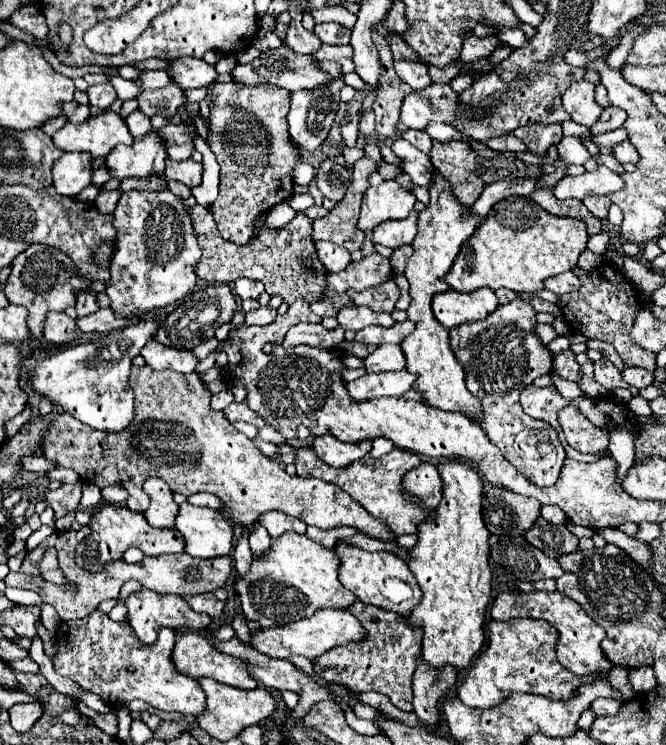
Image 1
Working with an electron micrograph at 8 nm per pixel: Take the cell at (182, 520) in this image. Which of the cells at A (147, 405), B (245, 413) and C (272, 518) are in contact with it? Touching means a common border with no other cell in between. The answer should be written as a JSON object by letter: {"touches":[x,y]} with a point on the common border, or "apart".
{"A":{"touches":[227,516]},"B":"apart","C":"apart"}

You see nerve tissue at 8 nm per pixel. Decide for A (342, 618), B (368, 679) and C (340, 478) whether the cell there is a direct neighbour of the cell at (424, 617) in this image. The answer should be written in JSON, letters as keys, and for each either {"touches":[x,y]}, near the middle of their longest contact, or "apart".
{"A":"apart","B":{"touches":[421,635]},"C":{"touches":[423,521]}}

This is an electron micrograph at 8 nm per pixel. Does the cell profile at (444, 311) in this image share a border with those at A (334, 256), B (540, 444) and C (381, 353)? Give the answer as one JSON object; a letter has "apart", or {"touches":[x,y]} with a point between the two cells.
{"A":"apart","B":{"touches":[476,320]},"C":"apart"}

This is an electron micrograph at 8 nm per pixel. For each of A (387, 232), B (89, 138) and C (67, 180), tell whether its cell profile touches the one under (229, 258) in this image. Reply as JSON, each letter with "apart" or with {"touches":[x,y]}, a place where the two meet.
{"A":"apart","B":"apart","C":"apart"}

